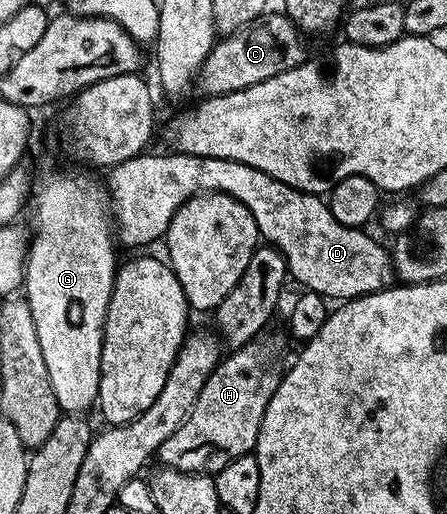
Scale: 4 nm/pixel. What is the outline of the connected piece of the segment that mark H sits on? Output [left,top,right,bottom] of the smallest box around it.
[159,338,284,474]

